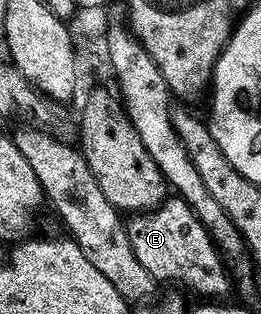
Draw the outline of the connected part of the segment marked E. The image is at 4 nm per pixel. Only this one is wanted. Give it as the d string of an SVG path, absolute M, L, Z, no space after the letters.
M167 198L151 212L131 215L126 233L140 266L152 274L155 282L162 283L163 280L166 284L183 284L187 293L206 296L202 298L226 298L232 292L232 277L209 232L182 200Z

